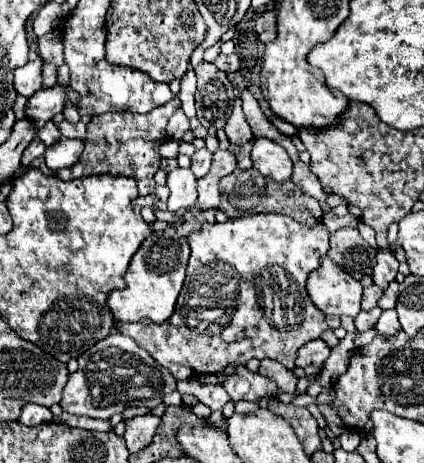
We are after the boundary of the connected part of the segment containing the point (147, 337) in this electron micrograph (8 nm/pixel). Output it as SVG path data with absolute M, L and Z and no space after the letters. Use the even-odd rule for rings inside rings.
M255 214L215 224L205 222L201 230L189 234L187 240L191 246L191 258L173 316L161 324L161 330L143 318L139 322L117 322L117 332L137 340L137 344L177 380L187 380L195 374L223 372L229 364L245 366L251 358L271 358L293 370L297 348L319 338L327 330L325 314L311 304L305 290L307 276L319 268L321 258L329 250L327 226L319 224L309 228L283 214Z

